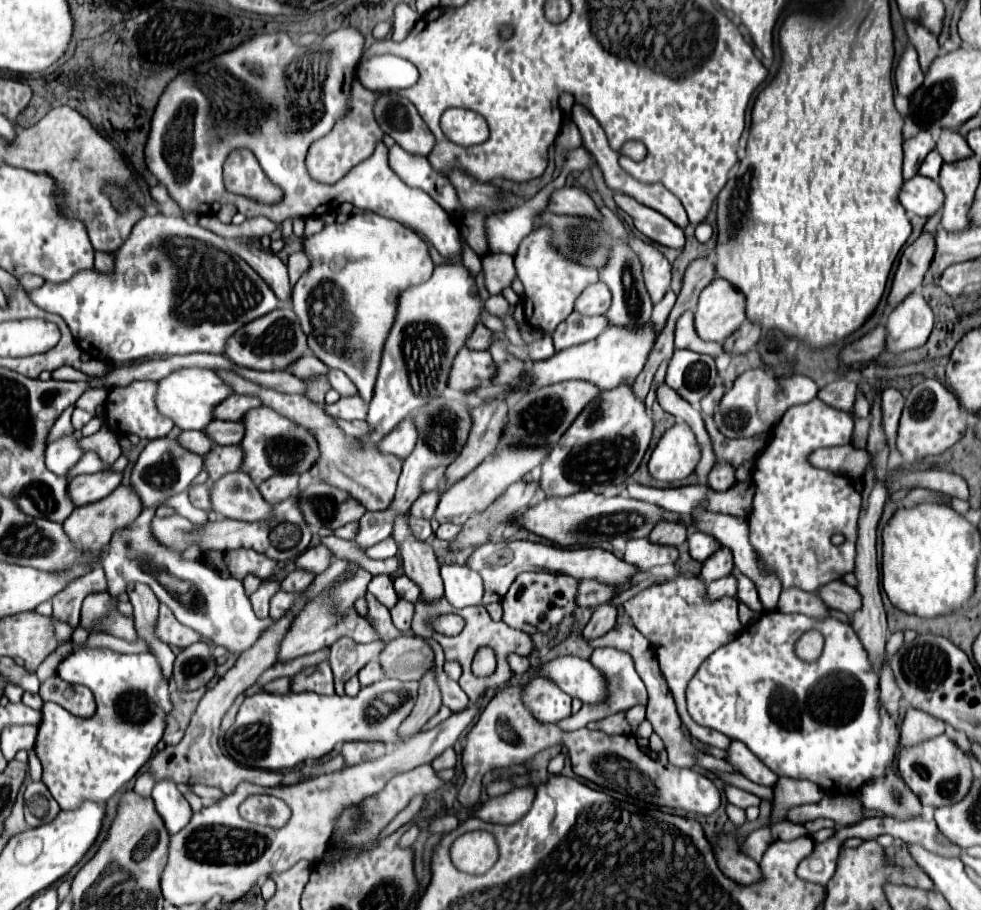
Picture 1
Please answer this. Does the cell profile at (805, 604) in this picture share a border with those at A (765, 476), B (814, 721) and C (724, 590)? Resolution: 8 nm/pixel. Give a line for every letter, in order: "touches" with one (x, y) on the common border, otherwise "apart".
A: touches (800, 588)
B: touches (803, 614)
C: apart

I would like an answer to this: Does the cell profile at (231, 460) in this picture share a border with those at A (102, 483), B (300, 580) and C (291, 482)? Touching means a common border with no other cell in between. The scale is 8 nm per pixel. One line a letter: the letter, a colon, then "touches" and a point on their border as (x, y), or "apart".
A: apart
B: apart
C: apart

